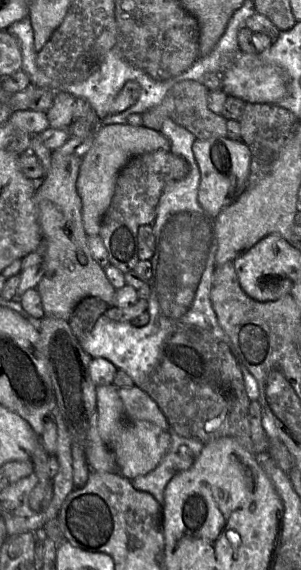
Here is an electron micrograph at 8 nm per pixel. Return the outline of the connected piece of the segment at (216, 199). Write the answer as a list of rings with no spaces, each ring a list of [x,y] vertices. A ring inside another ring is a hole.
[[[229,137],[196,139],[192,150],[200,171],[198,202],[205,213],[215,219],[245,189],[250,172],[250,150],[241,140],[233,140]]]

